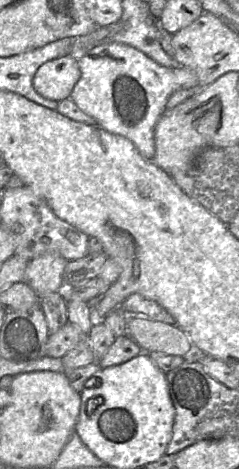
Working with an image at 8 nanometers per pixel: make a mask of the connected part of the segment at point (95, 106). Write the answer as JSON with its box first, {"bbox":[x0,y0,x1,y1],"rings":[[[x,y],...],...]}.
{"bbox":[70,41,200,160],"rings":[[[117,41],[97,45],[78,54],[77,58],[81,77],[70,98],[95,118],[100,127],[129,139],[144,158],[153,160],[156,124],[175,91],[200,88],[195,71],[184,66],[168,68],[131,45]]]}

